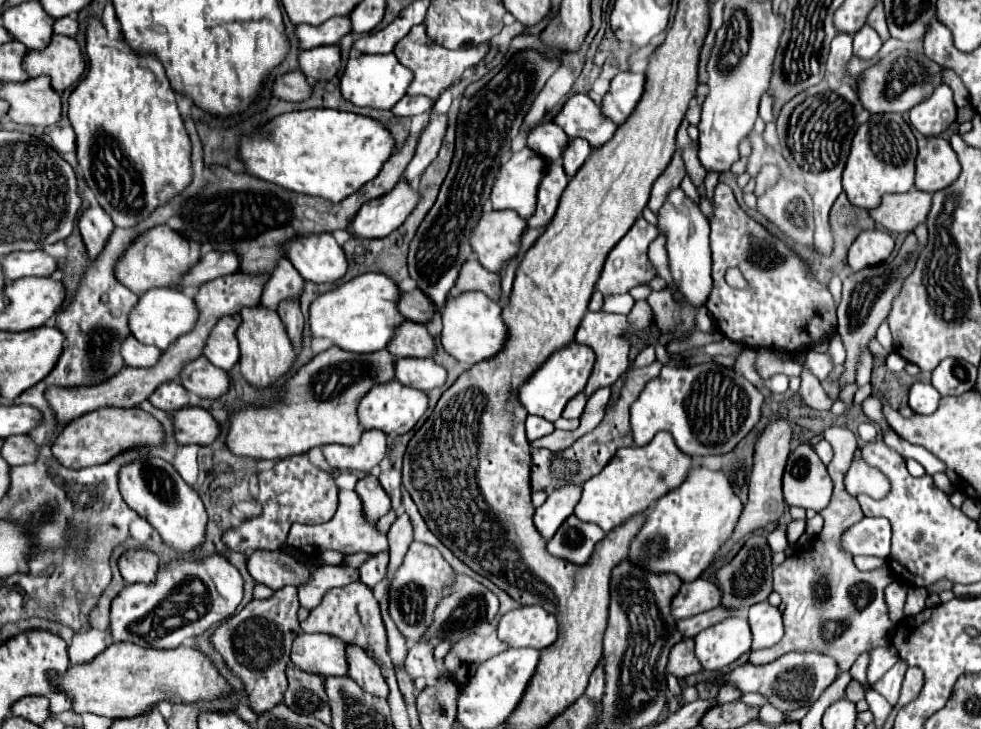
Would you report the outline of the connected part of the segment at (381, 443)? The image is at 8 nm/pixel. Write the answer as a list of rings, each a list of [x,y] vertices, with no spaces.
[[[378,429],[364,431],[362,439],[354,447],[326,445],[322,447],[324,457],[334,469],[350,469],[360,473],[370,473],[388,455],[388,437]]]

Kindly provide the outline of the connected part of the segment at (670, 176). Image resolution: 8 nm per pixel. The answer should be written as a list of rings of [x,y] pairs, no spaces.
[[[678,149],[674,153],[674,157],[672,157],[672,163],[666,167],[666,171],[656,179],[656,183],[652,187],[652,195],[650,195],[648,207],[654,213],[662,207],[662,201],[666,197],[666,191],[680,187],[680,181],[684,179],[684,175],[686,175],[686,167],[684,167],[684,161],[682,161],[682,151]]]

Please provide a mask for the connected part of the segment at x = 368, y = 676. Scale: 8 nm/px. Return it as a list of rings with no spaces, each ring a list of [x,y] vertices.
[[[348,645],[348,653],[350,653],[348,677],[352,677],[366,693],[386,699],[388,685],[380,673],[378,665],[374,665],[374,659],[368,653],[362,653],[362,649],[358,649],[358,645]]]

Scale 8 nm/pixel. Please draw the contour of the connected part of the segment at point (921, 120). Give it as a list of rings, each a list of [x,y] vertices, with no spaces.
[[[940,85],[934,93],[920,105],[910,109],[910,123],[926,137],[940,135],[956,121],[956,105],[952,99],[952,89]]]

